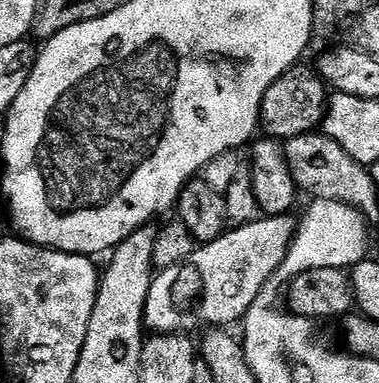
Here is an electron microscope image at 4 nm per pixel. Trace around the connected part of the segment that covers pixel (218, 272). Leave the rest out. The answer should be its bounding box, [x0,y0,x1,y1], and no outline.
[146,216,296,334]

